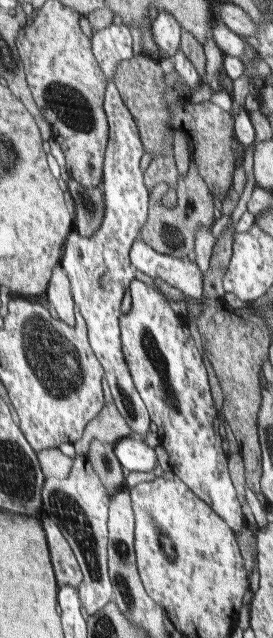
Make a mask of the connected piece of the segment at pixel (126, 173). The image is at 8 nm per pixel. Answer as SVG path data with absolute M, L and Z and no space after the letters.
M123 23L93 29L90 35L93 36L93 52L108 77L108 91L105 93L103 107L111 131L105 152L102 183L105 193L105 219L101 222L101 228L97 228L97 232L93 232L91 237L81 236L77 230L73 230L69 237L65 238L60 266L68 275L74 305L77 305L87 324L88 343L103 367L115 406L127 420L135 439L147 441L147 432L151 432L153 423L146 403L136 389L130 367L125 363L120 330L121 302L126 300L125 291L129 287L129 281L135 277L135 269L131 267L130 249L133 242L140 237L139 230L149 216L149 194L144 184L144 173L139 166L139 161L145 153L144 142L141 141L142 133L115 85L117 64L135 55L135 38L131 29Z

